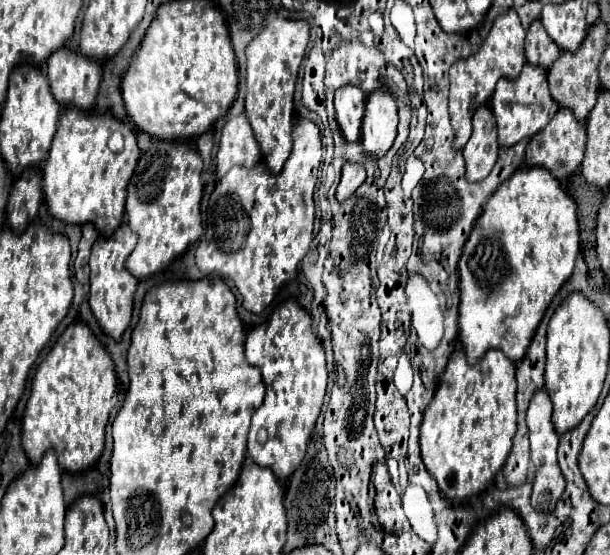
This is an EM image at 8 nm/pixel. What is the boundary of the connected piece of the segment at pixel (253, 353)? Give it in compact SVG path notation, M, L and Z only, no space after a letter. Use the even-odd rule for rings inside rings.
M297 299L281 303L265 323L247 333L245 357L251 365L261 369L263 383L267 387L265 401L251 419L247 453L257 465L271 467L273 473L285 481L305 457L327 387L325 351L321 339L315 335L309 311L305 311ZM261 429L267 429L269 435L263 445L257 439Z

